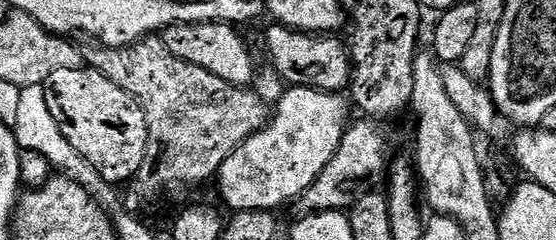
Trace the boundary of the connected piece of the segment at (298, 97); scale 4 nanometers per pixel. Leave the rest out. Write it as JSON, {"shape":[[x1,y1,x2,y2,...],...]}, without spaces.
{"shape":[[289,86,288,92,280,99,280,104,274,107,274,114,265,127,258,133,254,133,234,153,226,157,226,161,220,166,218,180,220,179,220,195,224,203,229,207,229,212,238,211,271,211,283,203,299,200,310,185,330,165,334,153,338,153,340,142,345,131,350,126,348,119,348,107,350,103,343,94,331,91,315,91,309,87]]}

